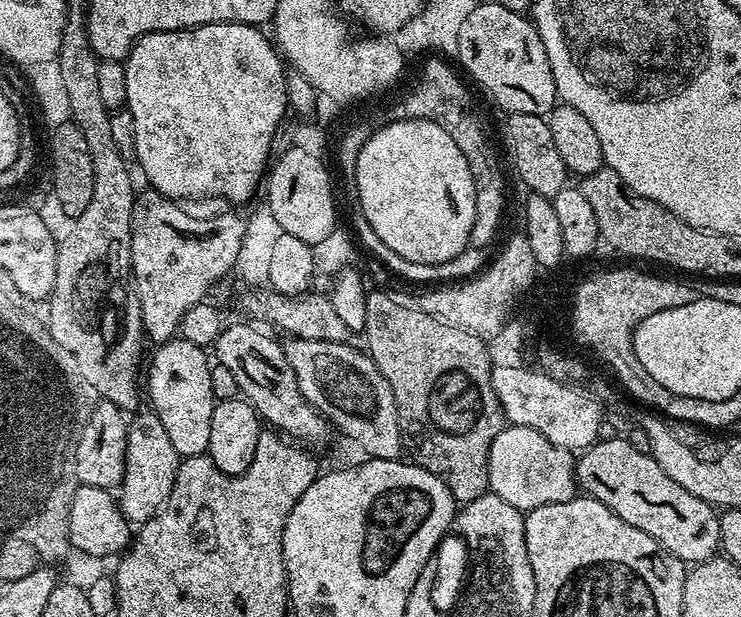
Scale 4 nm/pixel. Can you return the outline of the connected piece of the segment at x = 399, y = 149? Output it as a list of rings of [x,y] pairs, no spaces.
[[[402,120],[393,121],[392,123],[381,123],[381,128],[371,133],[367,137],[361,152],[358,154],[354,177],[356,177],[356,196],[360,199],[359,215],[366,218],[371,235],[377,236],[383,247],[394,250],[394,254],[402,254],[410,262],[422,262],[423,264],[441,264],[450,262],[458,254],[462,254],[469,247],[468,239],[470,230],[474,226],[474,182],[470,174],[470,167],[467,166],[466,158],[463,157],[462,151],[458,150],[458,145],[441,126],[435,125],[434,122],[424,120]]]

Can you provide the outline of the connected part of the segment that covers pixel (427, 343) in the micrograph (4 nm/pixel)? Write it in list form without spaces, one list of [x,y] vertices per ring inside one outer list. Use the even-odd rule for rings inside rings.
[[[375,290],[369,291],[366,298],[366,326],[362,336],[368,339],[368,355],[378,370],[382,370],[386,382],[390,382],[398,410],[403,451],[407,455],[409,452],[412,455],[409,457],[420,467],[430,470],[430,474],[442,478],[457,505],[463,506],[474,502],[474,498],[482,498],[489,491],[490,446],[506,426],[504,411],[492,385],[494,361],[488,357],[489,345],[474,334],[439,323],[429,314],[418,313],[406,303],[399,304],[395,295],[387,296]]]

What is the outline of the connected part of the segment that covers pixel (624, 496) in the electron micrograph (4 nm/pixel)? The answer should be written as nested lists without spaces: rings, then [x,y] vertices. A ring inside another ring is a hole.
[[[626,438],[601,440],[583,449],[576,460],[576,482],[587,495],[610,506],[622,522],[638,526],[670,554],[695,566],[717,555],[720,545],[720,517],[711,504],[682,490],[647,452],[634,450]]]

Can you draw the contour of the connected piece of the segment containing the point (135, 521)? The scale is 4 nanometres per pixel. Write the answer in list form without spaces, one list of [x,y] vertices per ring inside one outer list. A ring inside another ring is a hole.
[[[151,410],[138,413],[133,418],[132,425],[126,428],[126,433],[126,462],[124,479],[118,485],[118,503],[124,517],[133,525],[139,526],[164,507],[168,493],[172,491],[176,481],[182,458],[170,443],[170,434],[166,434],[166,426],[162,426],[156,413]]]

